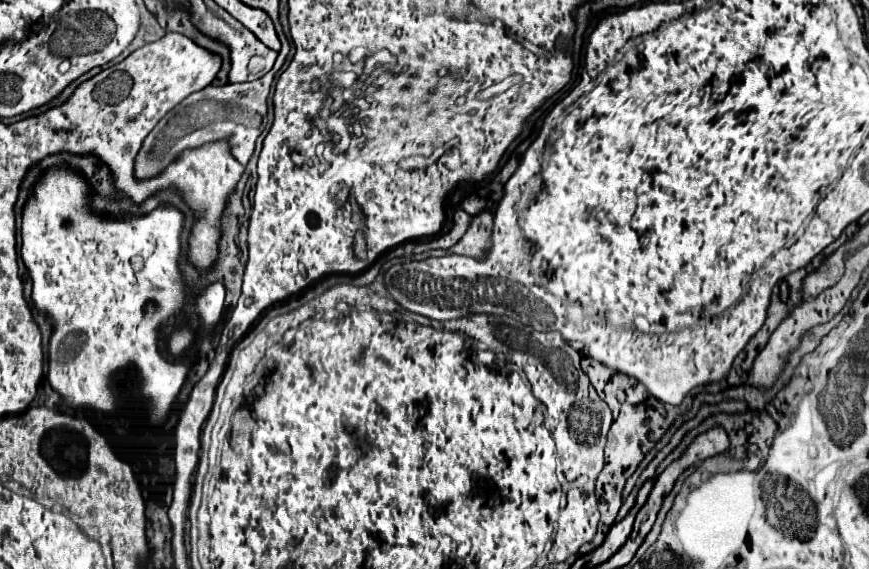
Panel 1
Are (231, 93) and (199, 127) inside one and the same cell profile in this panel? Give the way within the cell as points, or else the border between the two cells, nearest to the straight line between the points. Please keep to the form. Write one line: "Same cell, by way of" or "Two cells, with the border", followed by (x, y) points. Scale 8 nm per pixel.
Same cell, by way of (221, 114)

